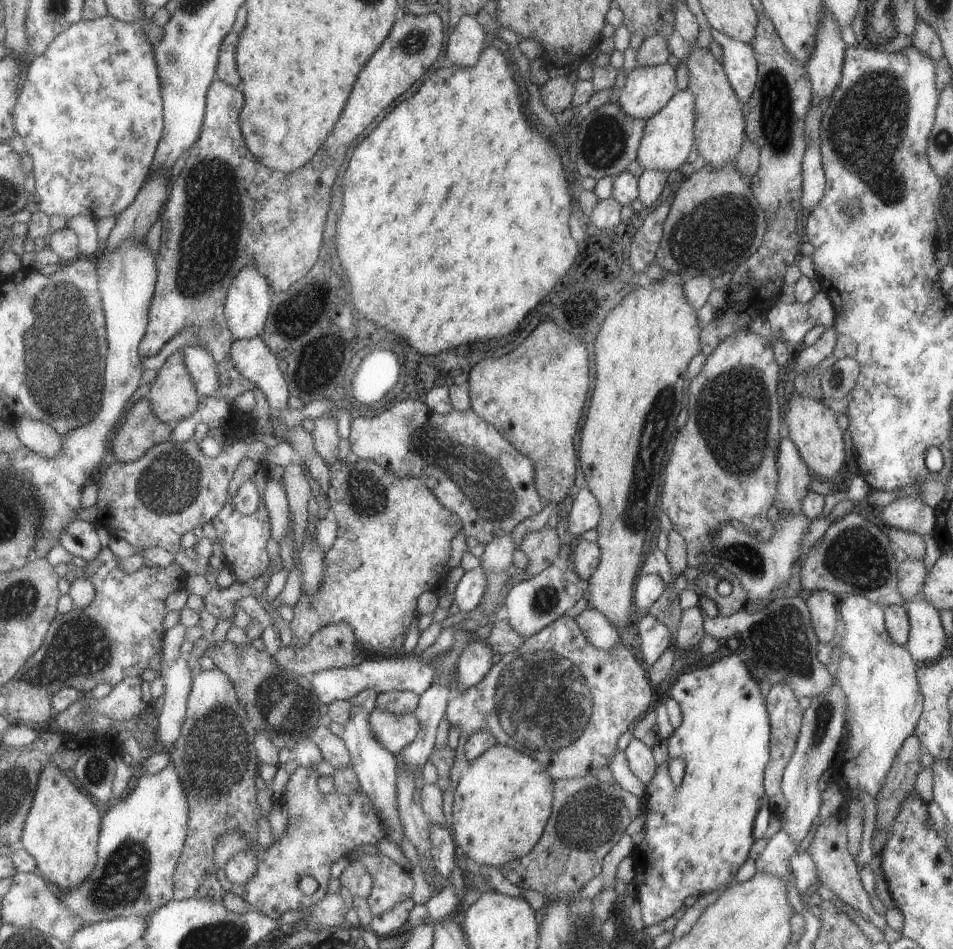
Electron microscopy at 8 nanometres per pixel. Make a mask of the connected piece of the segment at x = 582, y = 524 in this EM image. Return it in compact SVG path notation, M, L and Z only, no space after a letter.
M581 488L573 500L568 515L569 535L581 536L584 532L596 529L600 520L600 509L588 488Z

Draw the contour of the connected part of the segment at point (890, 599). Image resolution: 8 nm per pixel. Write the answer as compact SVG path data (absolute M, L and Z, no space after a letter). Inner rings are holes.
M851 511L829 524L823 536L809 548L799 568L799 584L803 595L823 590L839 598L863 596L881 608L901 605L903 600L897 592L898 564L885 527Z

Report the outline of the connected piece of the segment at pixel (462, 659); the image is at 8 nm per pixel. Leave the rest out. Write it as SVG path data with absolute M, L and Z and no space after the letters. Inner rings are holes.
M483 640L471 641L469 646L465 646L463 654L459 654L457 668L455 670L457 678L457 688L452 693L453 696L465 692L467 688L475 686L491 668L491 648Z

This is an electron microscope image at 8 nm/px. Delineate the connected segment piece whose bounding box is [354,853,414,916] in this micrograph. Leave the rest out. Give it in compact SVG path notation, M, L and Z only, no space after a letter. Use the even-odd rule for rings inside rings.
M380 853L362 854L354 859L371 876L372 888L366 900L372 916L387 912L395 903L411 900L414 885L409 871Z

